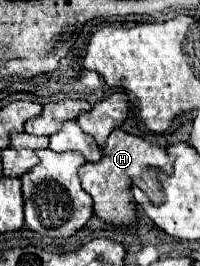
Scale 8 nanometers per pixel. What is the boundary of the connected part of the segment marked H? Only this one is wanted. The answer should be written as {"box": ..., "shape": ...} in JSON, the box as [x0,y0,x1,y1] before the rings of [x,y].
{"box":[79,130,173,224],"shape":[[[113,130],[107,138],[105,146],[101,148],[101,160],[95,164],[85,162],[83,168],[79,168],[79,176],[83,182],[85,192],[91,194],[95,202],[95,214],[103,218],[109,224],[131,224],[137,216],[133,210],[133,194],[131,184],[141,177],[141,174],[155,174],[153,166],[161,168],[163,172],[171,174],[173,160],[165,154],[165,150],[157,144],[149,144],[137,136],[125,134],[123,130]]]}

